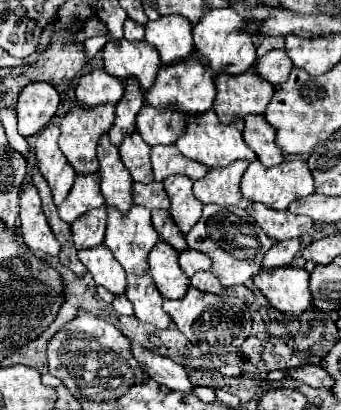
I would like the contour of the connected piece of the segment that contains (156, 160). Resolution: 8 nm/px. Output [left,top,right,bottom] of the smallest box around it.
[150,145,208,181]

